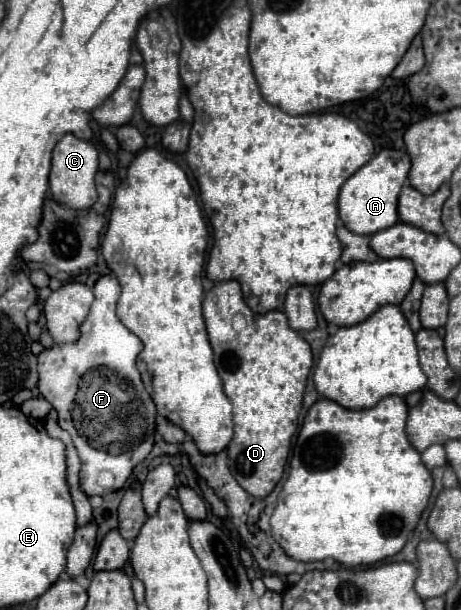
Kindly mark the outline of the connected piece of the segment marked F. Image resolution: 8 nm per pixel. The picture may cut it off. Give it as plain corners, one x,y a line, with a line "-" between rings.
104,275
94,285
94,303
86,321
80,327
80,339
74,343
52,345
38,355
38,389
40,395
50,401
58,411
58,425
70,433
72,443
80,455
80,487
86,495
102,495
106,489
98,485
98,475
102,471
116,473
118,489
124,487
132,469
152,451
156,437
156,407
148,391
144,389
140,371
136,369
136,355
142,349
142,343
132,335
116,317
116,303
120,299
120,285
114,275

